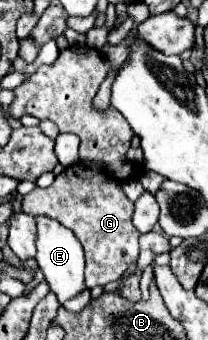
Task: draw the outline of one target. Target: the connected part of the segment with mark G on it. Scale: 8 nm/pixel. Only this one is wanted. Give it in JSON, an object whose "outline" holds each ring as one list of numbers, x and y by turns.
{"outline":[[83,164,69,166,55,176,49,188,35,188,23,198,23,212,49,216,71,228,85,250,87,288,105,286,117,280,139,256,139,230,131,224,133,202,123,194,119,182,109,182,103,172,93,172]]}

